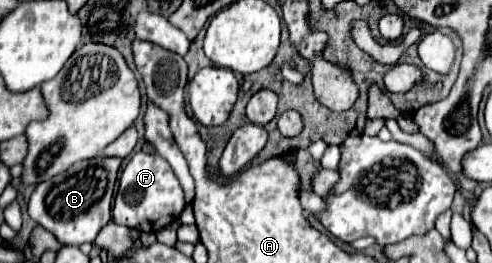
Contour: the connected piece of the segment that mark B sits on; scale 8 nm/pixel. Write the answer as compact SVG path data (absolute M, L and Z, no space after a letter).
M95 156L93 160L83 160L55 176L53 180L41 182L27 204L29 216L49 230L61 244L81 246L83 242L95 242L99 230L111 220L111 200L117 180L117 170L121 158Z

